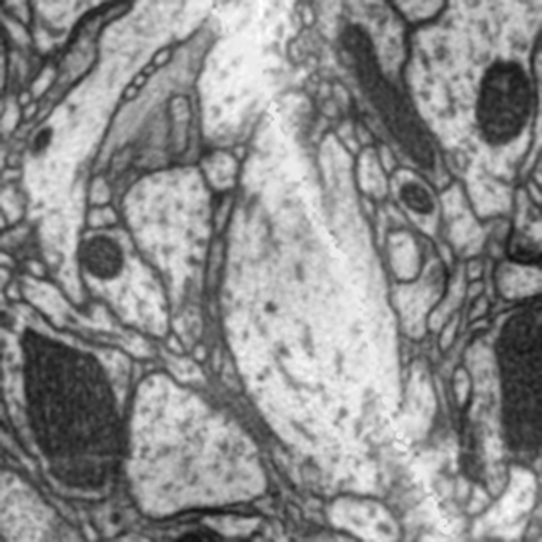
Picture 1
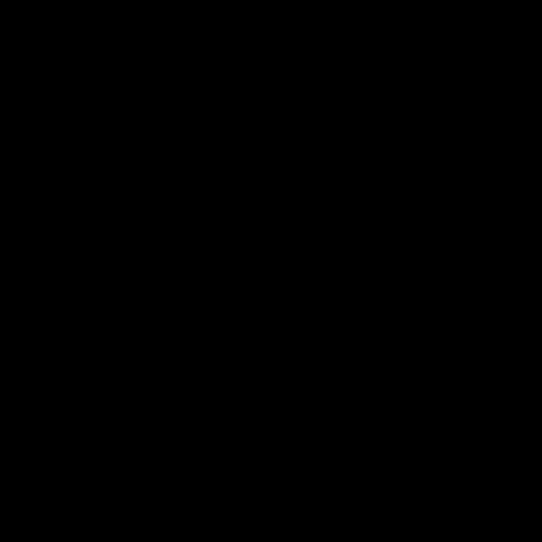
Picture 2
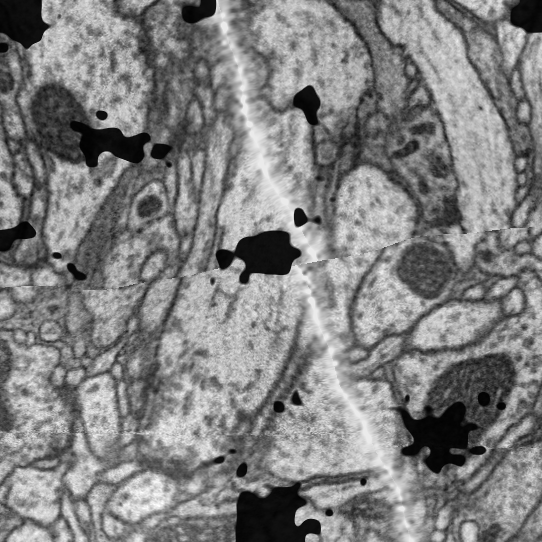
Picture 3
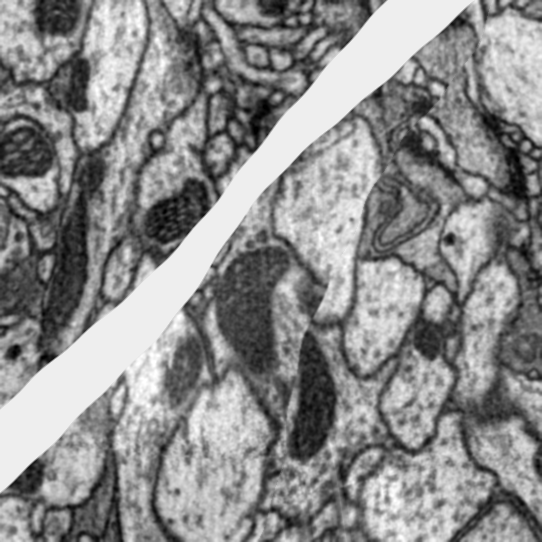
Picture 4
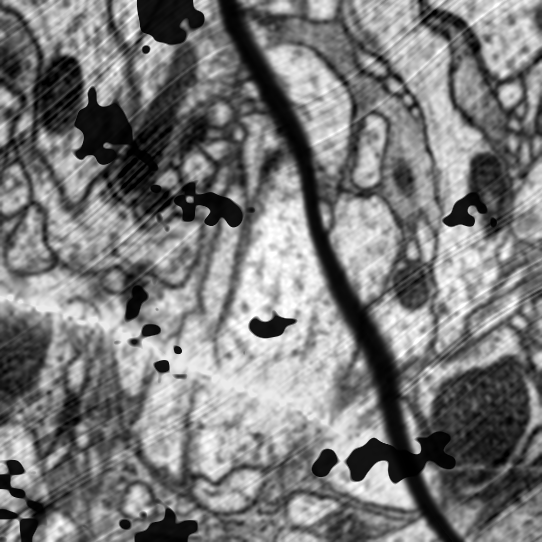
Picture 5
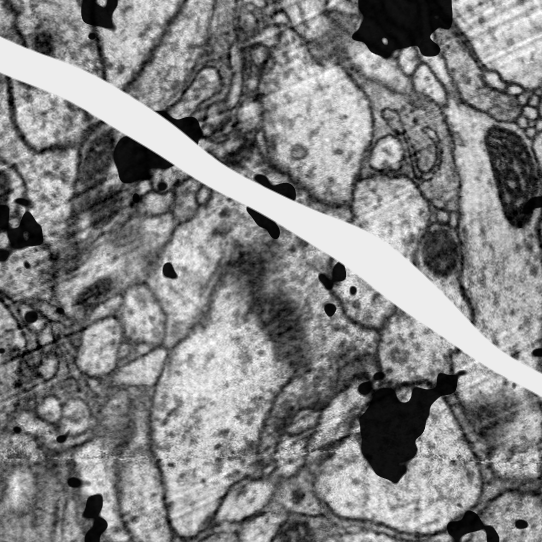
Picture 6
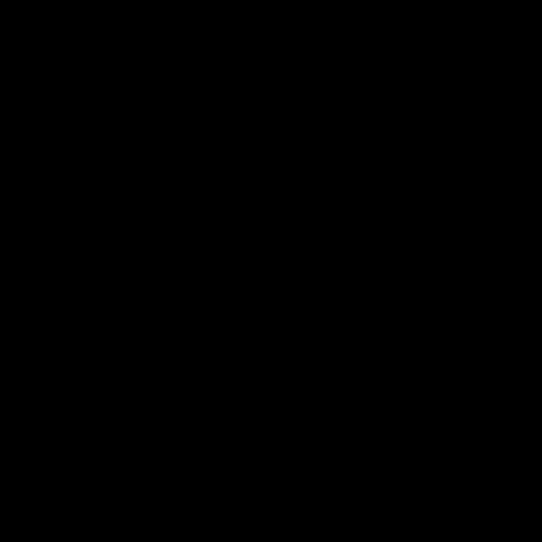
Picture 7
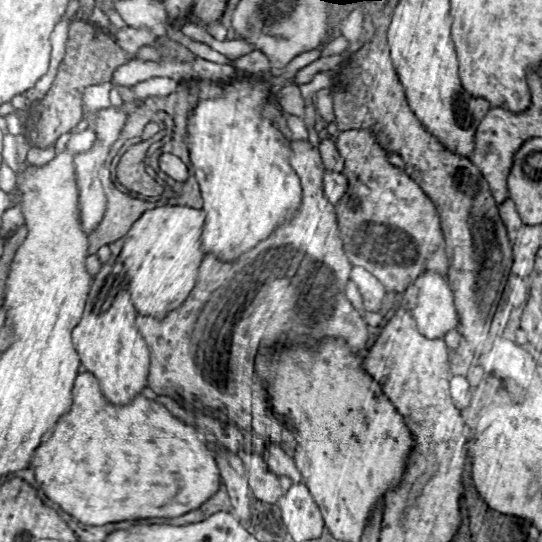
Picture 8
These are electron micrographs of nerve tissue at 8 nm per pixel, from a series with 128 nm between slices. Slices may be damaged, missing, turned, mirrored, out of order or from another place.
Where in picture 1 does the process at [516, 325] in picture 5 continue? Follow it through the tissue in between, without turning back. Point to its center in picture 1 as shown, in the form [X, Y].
[13, 292]

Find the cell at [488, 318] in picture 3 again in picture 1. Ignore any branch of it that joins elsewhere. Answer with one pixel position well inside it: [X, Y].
[47, 297]

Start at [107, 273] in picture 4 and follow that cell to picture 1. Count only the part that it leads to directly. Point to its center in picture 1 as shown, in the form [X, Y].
[420, 415]

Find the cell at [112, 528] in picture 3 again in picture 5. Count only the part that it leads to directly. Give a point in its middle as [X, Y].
[137, 505]

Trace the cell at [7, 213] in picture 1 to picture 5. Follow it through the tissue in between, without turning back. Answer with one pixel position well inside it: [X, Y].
[505, 252]

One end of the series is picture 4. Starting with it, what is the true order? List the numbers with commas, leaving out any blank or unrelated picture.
4, 8, 6, 5, 1, 3

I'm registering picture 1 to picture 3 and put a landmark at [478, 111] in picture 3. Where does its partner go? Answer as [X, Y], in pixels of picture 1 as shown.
[76, 103]

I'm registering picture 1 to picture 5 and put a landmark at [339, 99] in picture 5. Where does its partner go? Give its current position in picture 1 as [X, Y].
[205, 81]

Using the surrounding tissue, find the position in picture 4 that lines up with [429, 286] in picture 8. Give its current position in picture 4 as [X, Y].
[122, 263]

